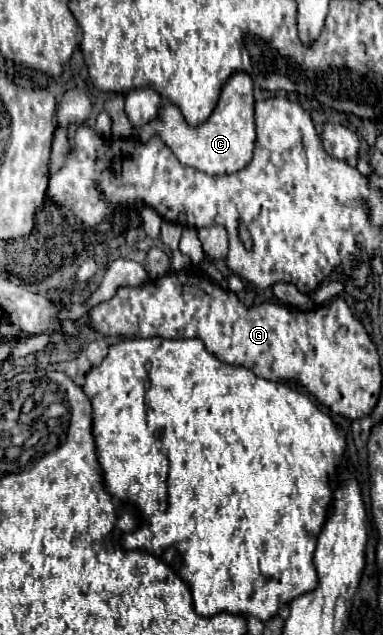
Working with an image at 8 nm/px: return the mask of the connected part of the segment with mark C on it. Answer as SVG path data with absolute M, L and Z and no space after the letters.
M236 71L232 73L220 91L218 105L206 123L192 127L184 121L180 109L174 103L166 103L152 123L134 131L134 135L142 141L152 139L152 135L160 135L162 141L172 149L182 165L196 167L208 175L226 175L244 169L254 151L256 141L256 125L254 125L254 81L248 73Z

